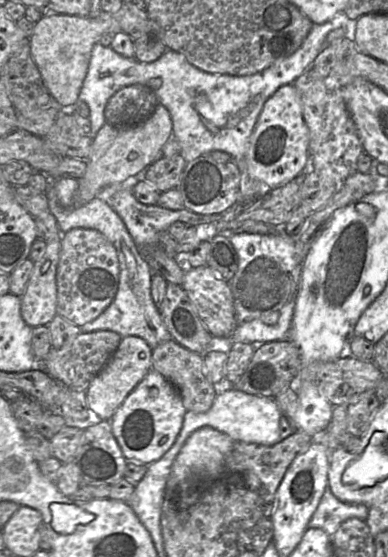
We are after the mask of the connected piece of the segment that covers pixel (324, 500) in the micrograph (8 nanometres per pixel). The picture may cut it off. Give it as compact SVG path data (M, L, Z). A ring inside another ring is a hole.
M327 488L307 524L307 528L320 528L329 536L333 535L340 525L350 518L366 521L369 508L363 504L349 504L337 499Z

